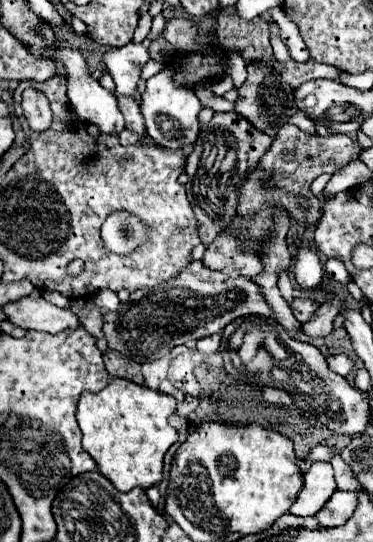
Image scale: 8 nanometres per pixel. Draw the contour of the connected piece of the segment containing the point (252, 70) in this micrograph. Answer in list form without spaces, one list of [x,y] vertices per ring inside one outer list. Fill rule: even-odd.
[[[250,62],[248,64],[248,78],[238,88],[240,96],[236,100],[234,112],[248,118],[258,130],[264,130],[266,134],[274,136],[276,130],[282,124],[286,124],[286,118],[298,110],[294,94],[290,94],[290,92],[292,92],[292,88],[280,78],[280,74],[276,74],[276,70],[272,70],[272,66],[268,66],[268,62]]]

